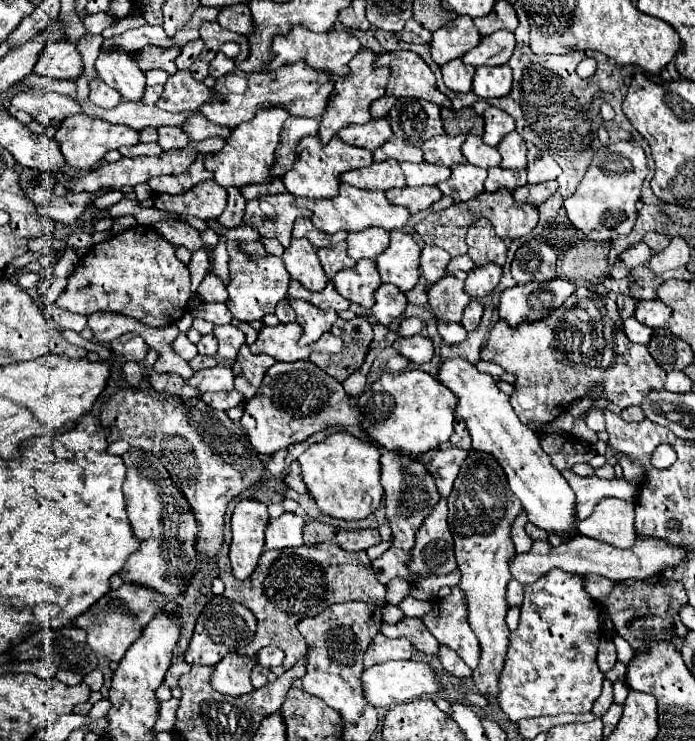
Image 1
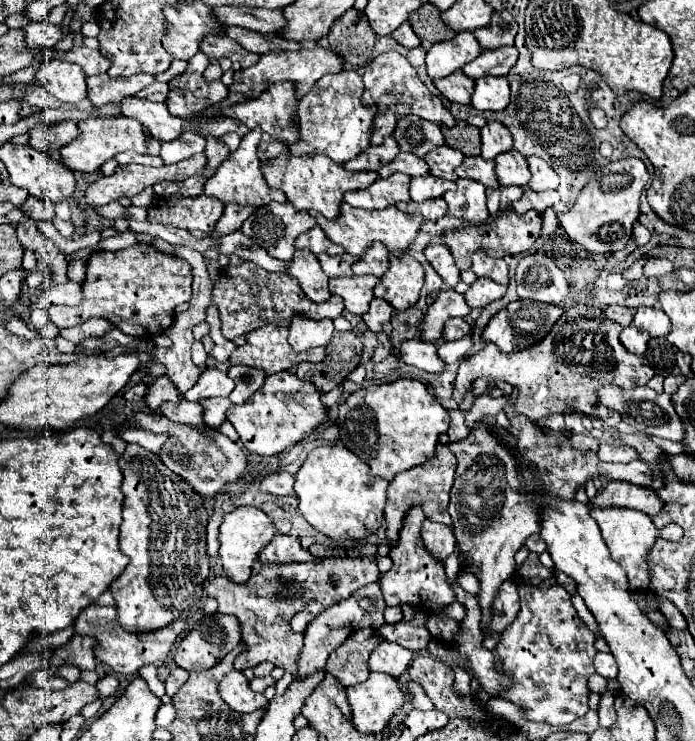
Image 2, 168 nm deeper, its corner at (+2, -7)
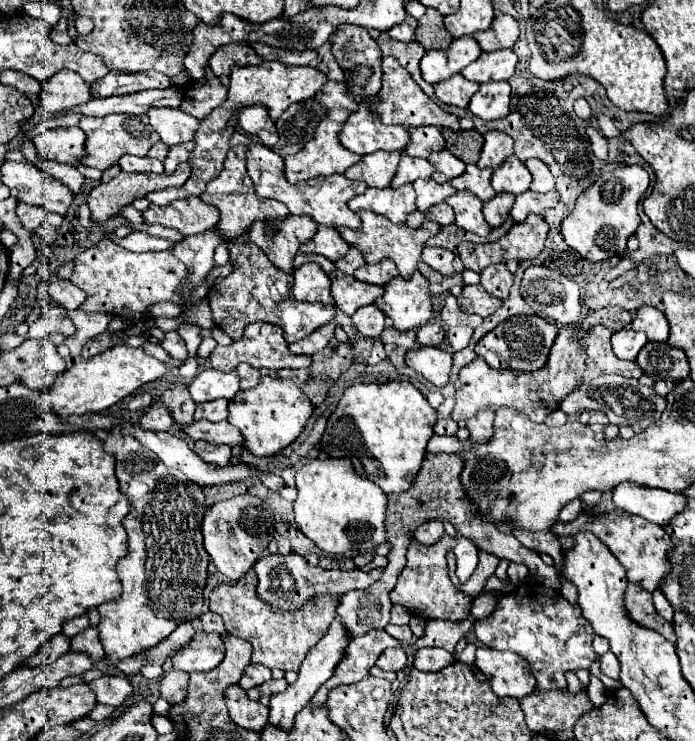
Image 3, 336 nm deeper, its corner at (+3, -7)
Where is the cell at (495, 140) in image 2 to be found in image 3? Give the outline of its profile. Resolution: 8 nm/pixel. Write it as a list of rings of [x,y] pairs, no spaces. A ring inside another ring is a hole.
[[[492,130],[492,132],[484,134],[484,148],[482,148],[478,166],[480,168],[502,166],[502,162],[512,156],[512,144],[514,144],[514,140],[504,132]]]

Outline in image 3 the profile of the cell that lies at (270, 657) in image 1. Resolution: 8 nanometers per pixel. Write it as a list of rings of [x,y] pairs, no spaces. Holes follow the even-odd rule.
[[[248,666],[246,672],[244,672],[244,676],[242,676],[242,680],[238,682],[238,686],[244,688],[244,690],[250,690],[250,688],[254,688],[254,686],[260,686],[260,684],[268,682],[270,678],[272,678],[272,674],[270,674],[268,668]]]

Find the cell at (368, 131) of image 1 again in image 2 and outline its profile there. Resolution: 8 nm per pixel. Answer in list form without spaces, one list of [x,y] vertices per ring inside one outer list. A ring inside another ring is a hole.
[[[387,136],[383,140],[383,144],[369,146],[365,152],[361,152],[353,160],[345,162],[343,166],[347,170],[377,170],[377,168],[381,168],[381,164],[387,164],[389,160],[393,160],[393,156],[397,156],[397,152],[399,152],[399,148],[397,148],[395,138]]]

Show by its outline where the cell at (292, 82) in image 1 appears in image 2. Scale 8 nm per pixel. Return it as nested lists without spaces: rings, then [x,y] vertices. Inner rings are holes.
[[[277,82],[277,84],[271,84],[267,88],[267,94],[263,92],[259,98],[245,100],[245,102],[233,104],[229,108],[223,108],[221,114],[229,116],[229,118],[237,118],[249,130],[253,130],[255,126],[261,126],[261,130],[271,134],[273,138],[277,138],[281,142],[287,142],[287,144],[295,144],[299,140],[299,128],[293,126],[295,124],[293,120],[297,116],[297,104],[299,104],[299,98],[297,98],[295,92],[297,92],[297,84],[295,82]]]

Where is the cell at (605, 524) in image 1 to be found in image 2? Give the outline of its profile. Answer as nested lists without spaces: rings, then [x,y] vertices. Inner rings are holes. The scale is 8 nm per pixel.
[[[597,508],[591,512],[591,516],[599,524],[601,536],[611,552],[611,560],[623,566],[623,570],[627,572],[631,588],[645,590],[649,586],[649,568],[647,568],[645,556],[647,556],[647,550],[653,546],[653,540],[657,540],[659,536],[659,530],[653,526],[651,518],[647,514],[641,514],[629,508]]]

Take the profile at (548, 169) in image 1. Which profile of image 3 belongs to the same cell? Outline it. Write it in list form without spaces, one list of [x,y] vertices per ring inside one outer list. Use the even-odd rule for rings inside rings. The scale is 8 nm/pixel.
[[[532,158],[532,160],[526,162],[526,166],[528,166],[528,170],[530,170],[532,178],[534,178],[532,184],[530,184],[530,190],[534,190],[534,192],[550,192],[550,190],[554,190],[554,176],[550,174],[548,166],[542,160]]]

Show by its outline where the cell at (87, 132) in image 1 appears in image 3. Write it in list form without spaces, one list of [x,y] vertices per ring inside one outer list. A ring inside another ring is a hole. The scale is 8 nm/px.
[[[108,114],[108,116],[82,116],[80,128],[86,132],[86,148],[88,156],[84,156],[84,164],[106,170],[114,166],[124,154],[146,156],[148,150],[160,140],[158,132],[150,126],[148,116],[130,116],[130,114]]]

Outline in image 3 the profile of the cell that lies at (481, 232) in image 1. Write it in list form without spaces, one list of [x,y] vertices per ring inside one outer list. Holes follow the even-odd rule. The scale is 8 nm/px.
[[[492,264],[488,268],[484,268],[480,272],[482,276],[482,286],[496,298],[500,300],[506,300],[508,294],[510,294],[510,286],[512,286],[512,274],[510,270],[506,268],[506,264]]]

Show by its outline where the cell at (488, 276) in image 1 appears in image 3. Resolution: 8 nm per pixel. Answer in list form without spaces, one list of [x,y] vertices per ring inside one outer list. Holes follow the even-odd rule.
[[[466,284],[462,288],[462,294],[458,296],[458,306],[460,306],[462,312],[478,314],[478,316],[486,318],[486,316],[494,314],[502,306],[502,300],[488,294],[480,284],[478,286],[468,286]]]

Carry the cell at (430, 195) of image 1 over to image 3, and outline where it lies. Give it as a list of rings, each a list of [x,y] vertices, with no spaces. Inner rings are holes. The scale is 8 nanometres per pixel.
[[[446,202],[436,204],[436,208],[430,208],[430,210],[424,212],[424,214],[426,214],[428,220],[438,222],[440,226],[448,226],[448,224],[454,222],[454,212],[452,212],[452,208],[450,208]]]

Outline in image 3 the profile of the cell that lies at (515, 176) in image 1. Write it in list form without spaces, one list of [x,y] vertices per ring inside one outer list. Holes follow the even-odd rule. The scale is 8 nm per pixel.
[[[504,192],[504,194],[496,194],[492,200],[488,200],[488,204],[484,204],[484,218],[490,224],[490,228],[498,228],[504,224],[514,204],[514,198],[516,196],[508,196]]]

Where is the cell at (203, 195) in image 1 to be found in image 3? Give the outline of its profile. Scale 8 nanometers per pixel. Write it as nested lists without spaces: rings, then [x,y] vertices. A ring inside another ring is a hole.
[[[186,198],[166,206],[148,206],[144,220],[146,224],[160,224],[178,230],[182,236],[192,236],[214,228],[218,224],[218,212],[200,198]]]

